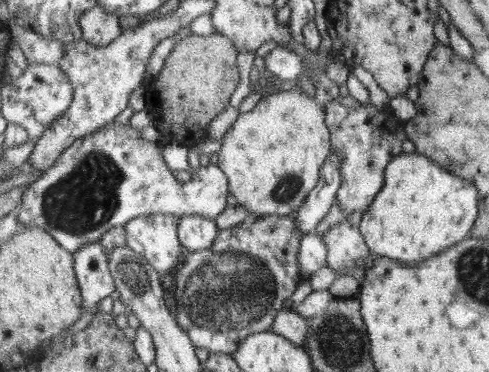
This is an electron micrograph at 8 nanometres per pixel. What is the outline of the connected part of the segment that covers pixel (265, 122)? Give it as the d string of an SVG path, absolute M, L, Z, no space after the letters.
M280 90L262 97L249 112L239 114L218 151L218 164L229 177L229 191L255 216L294 215L317 187L322 168L333 151L324 104L303 90Z

